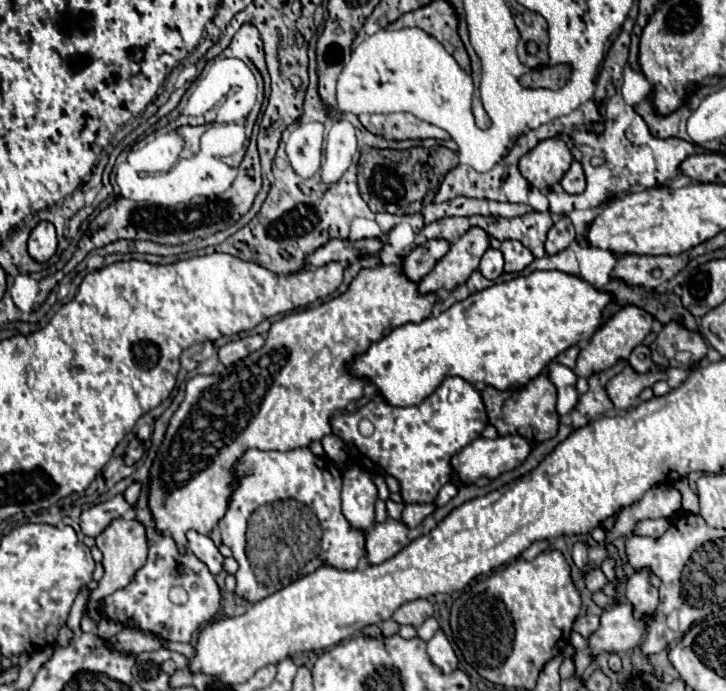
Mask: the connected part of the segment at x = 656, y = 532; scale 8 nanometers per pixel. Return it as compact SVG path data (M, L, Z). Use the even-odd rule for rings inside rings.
M658 518L658 520L642 520L642 522L638 522L634 534L658 538L666 532L668 526L670 526L670 522L668 522L666 518Z

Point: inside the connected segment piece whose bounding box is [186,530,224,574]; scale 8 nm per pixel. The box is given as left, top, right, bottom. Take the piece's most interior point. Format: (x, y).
(202, 547)

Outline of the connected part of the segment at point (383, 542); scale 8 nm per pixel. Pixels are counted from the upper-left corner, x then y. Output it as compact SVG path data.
M386 520L382 524L374 524L366 534L366 550L370 564L380 564L392 556L396 556L406 544L410 544L408 528L402 520Z

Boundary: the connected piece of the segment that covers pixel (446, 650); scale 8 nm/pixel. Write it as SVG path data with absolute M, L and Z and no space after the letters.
M442 630L436 632L434 638L428 642L428 656L430 656L432 664L436 668L440 668L442 672L454 672L454 668L458 666L458 658Z

